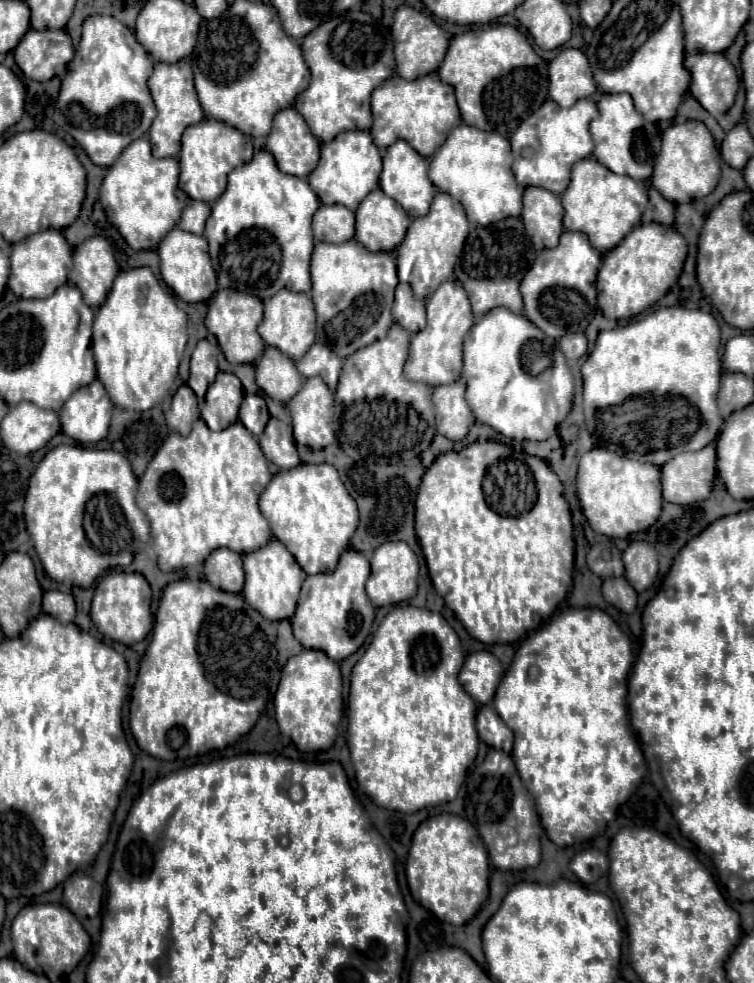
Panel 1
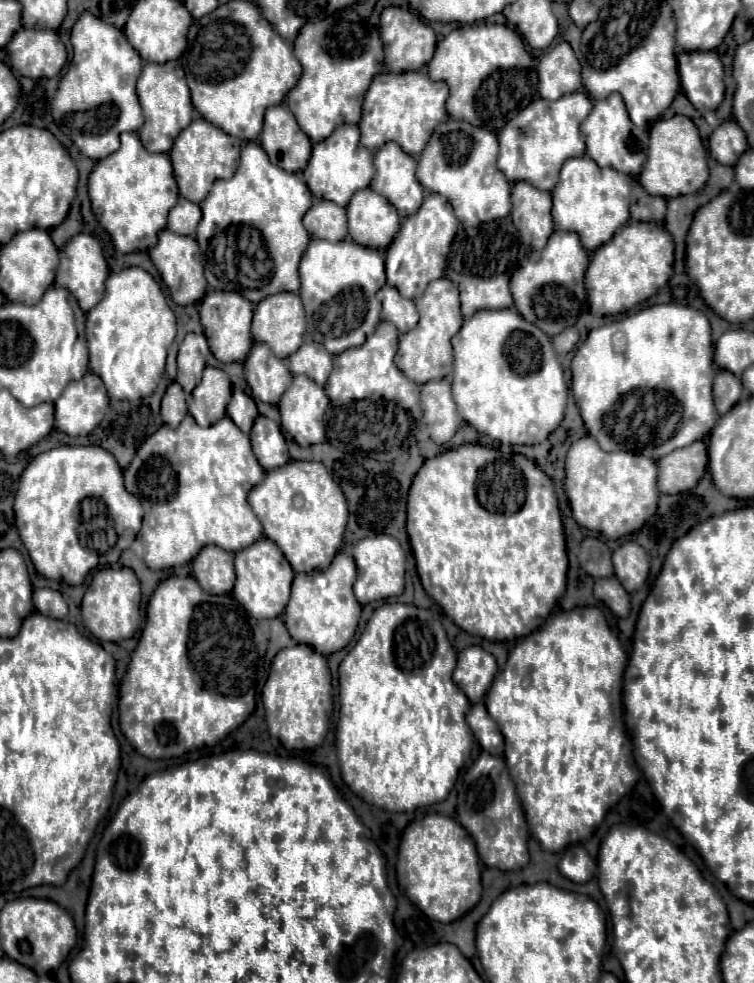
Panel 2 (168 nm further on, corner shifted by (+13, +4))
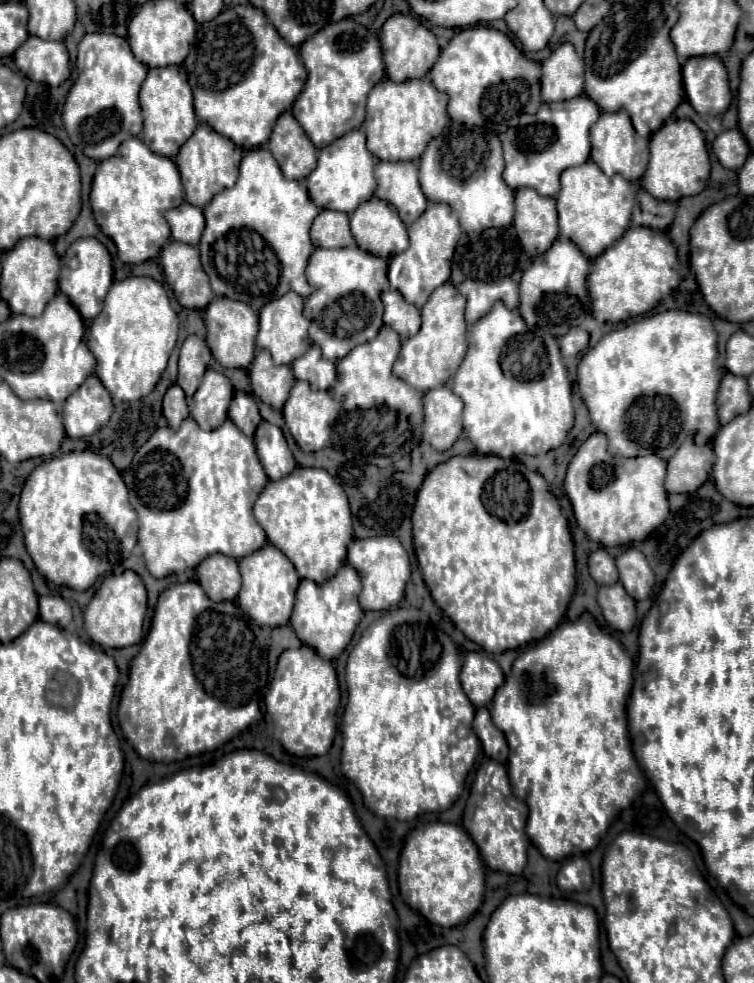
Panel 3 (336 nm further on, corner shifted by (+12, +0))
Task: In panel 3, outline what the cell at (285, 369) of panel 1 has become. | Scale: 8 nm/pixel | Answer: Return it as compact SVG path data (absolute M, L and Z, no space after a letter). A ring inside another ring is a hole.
M258 350L252 366L248 368L250 384L254 394L268 406L280 410L286 402L286 396L292 388L294 374L290 366L276 366L270 358L270 352Z

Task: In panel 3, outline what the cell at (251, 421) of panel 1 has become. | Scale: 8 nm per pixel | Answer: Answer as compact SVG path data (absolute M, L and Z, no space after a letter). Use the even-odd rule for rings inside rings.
M244 392L234 394L234 400L230 402L228 416L246 436L254 436L258 424L262 422L262 418L258 414L256 400L250 394L244 394Z

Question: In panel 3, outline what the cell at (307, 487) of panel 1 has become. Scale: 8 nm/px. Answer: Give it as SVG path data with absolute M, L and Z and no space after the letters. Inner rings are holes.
M296 468L290 476L270 482L254 504L254 518L264 528L268 542L274 544L278 550L282 550L286 558L294 564L300 578L308 578L322 584L330 576L334 576L338 568L346 562L346 546L354 538L348 498L342 486L322 468Z

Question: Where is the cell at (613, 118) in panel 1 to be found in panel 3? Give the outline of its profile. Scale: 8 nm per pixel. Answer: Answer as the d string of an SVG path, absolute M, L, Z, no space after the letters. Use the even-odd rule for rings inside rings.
M604 112L604 114L600 114L600 120L590 130L590 142L592 142L590 158L602 168L602 172L606 176L620 174L628 180L642 178L642 172L646 168L646 160L644 160L646 156L640 156L640 152L638 152L636 132L634 132L634 126L630 124L630 116L626 112Z

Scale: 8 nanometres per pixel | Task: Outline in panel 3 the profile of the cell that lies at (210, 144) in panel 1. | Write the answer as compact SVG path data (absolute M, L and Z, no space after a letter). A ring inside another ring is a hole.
M200 124L190 140L180 148L176 156L176 166L182 176L186 202L202 208L206 206L220 190L232 188L238 180L238 168L242 160L242 150L226 136L214 132L208 124Z

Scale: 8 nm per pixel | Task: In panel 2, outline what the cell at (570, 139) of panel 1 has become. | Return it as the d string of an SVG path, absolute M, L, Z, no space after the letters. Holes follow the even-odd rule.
M573 92L557 102L535 98L498 132L497 168L509 182L525 180L539 190L551 190L557 184L561 164L567 158L585 154L585 142L579 134L579 124L587 118L591 106L591 98L585 92Z

